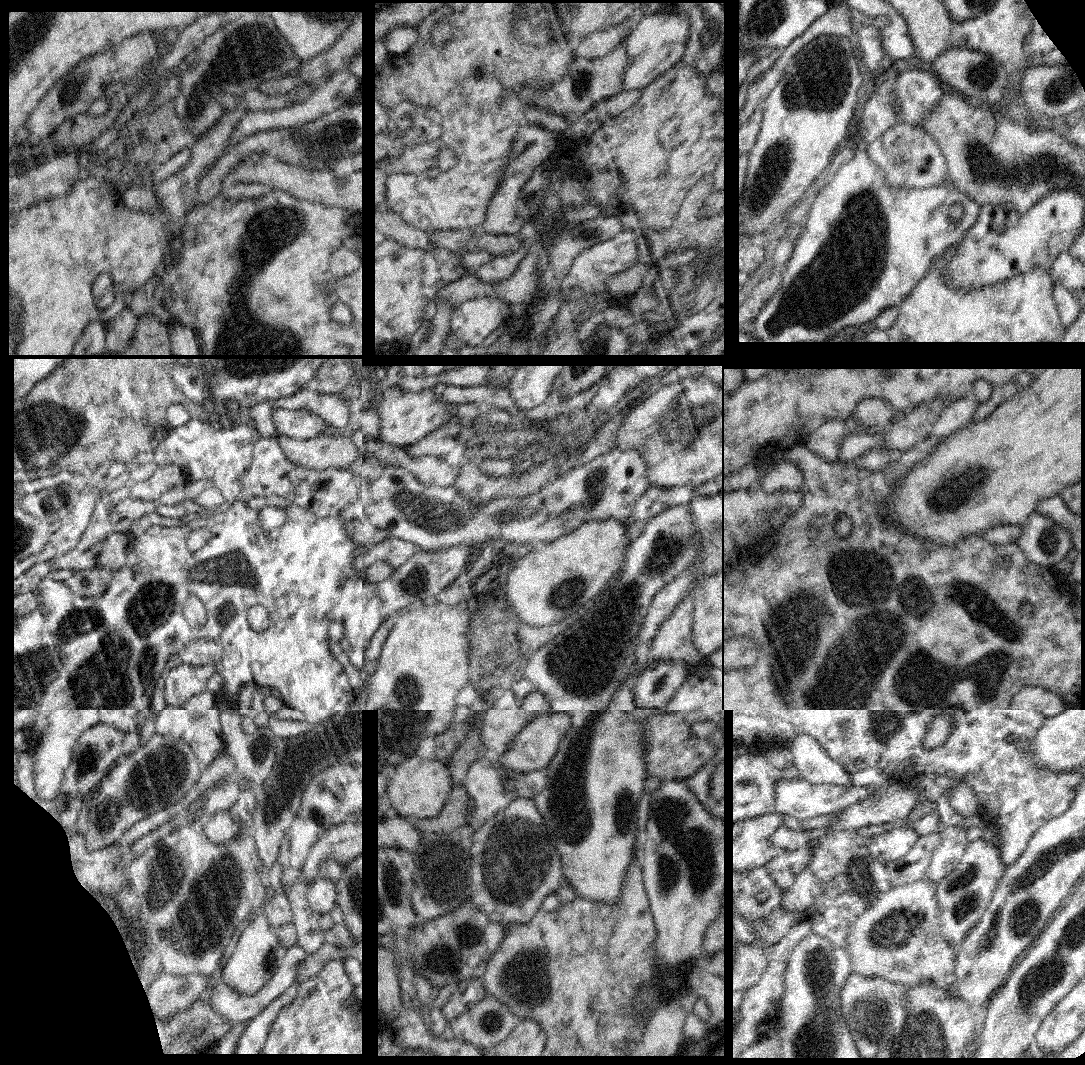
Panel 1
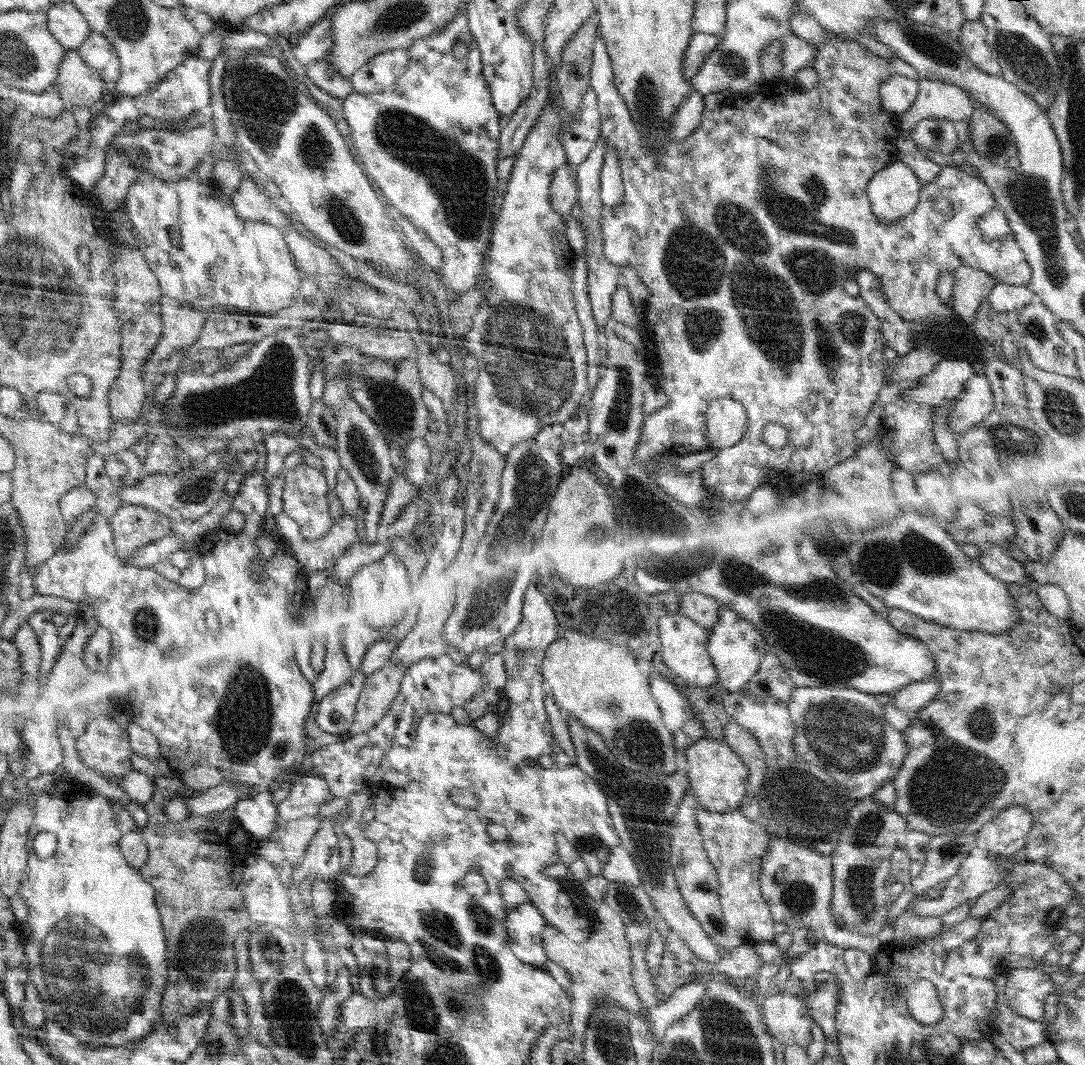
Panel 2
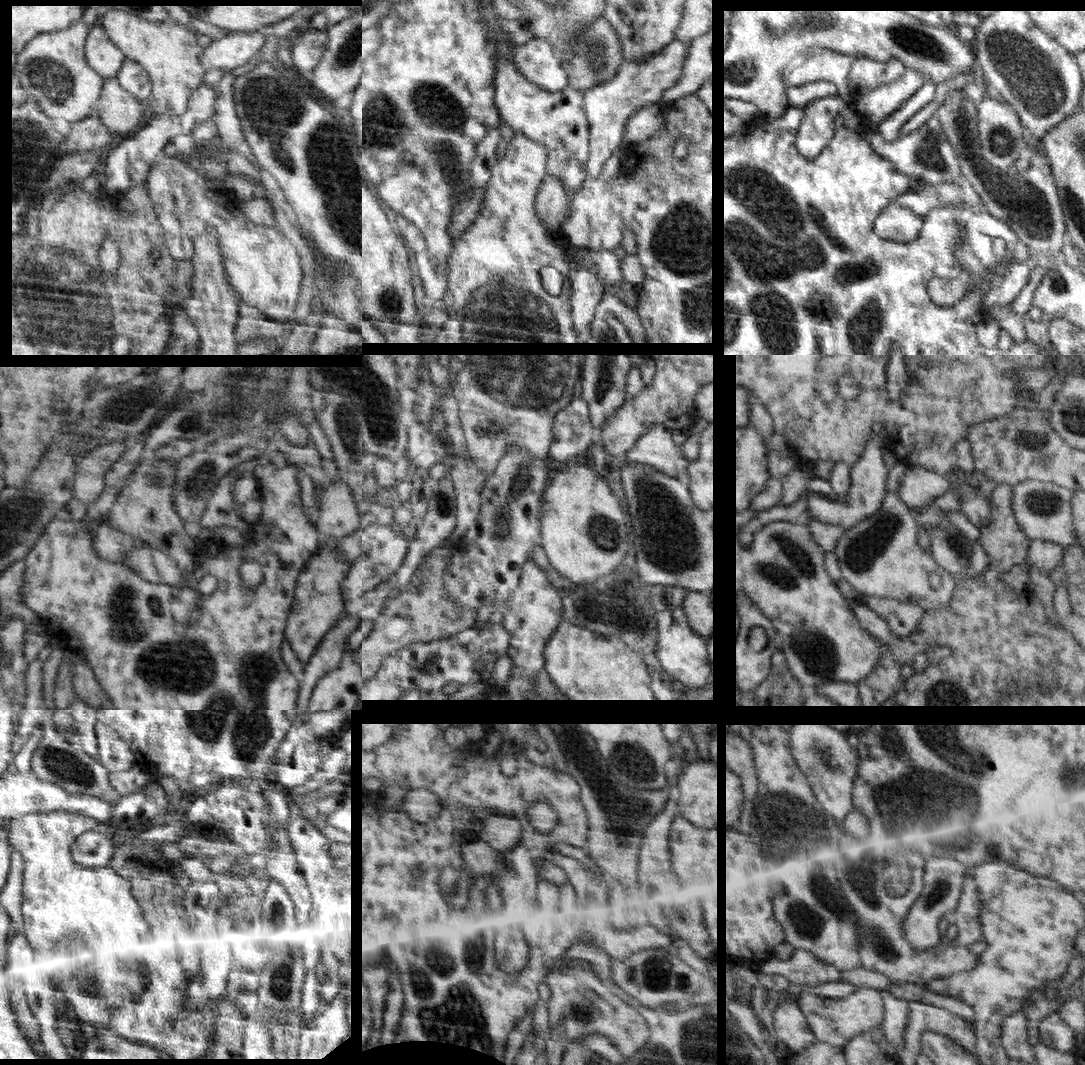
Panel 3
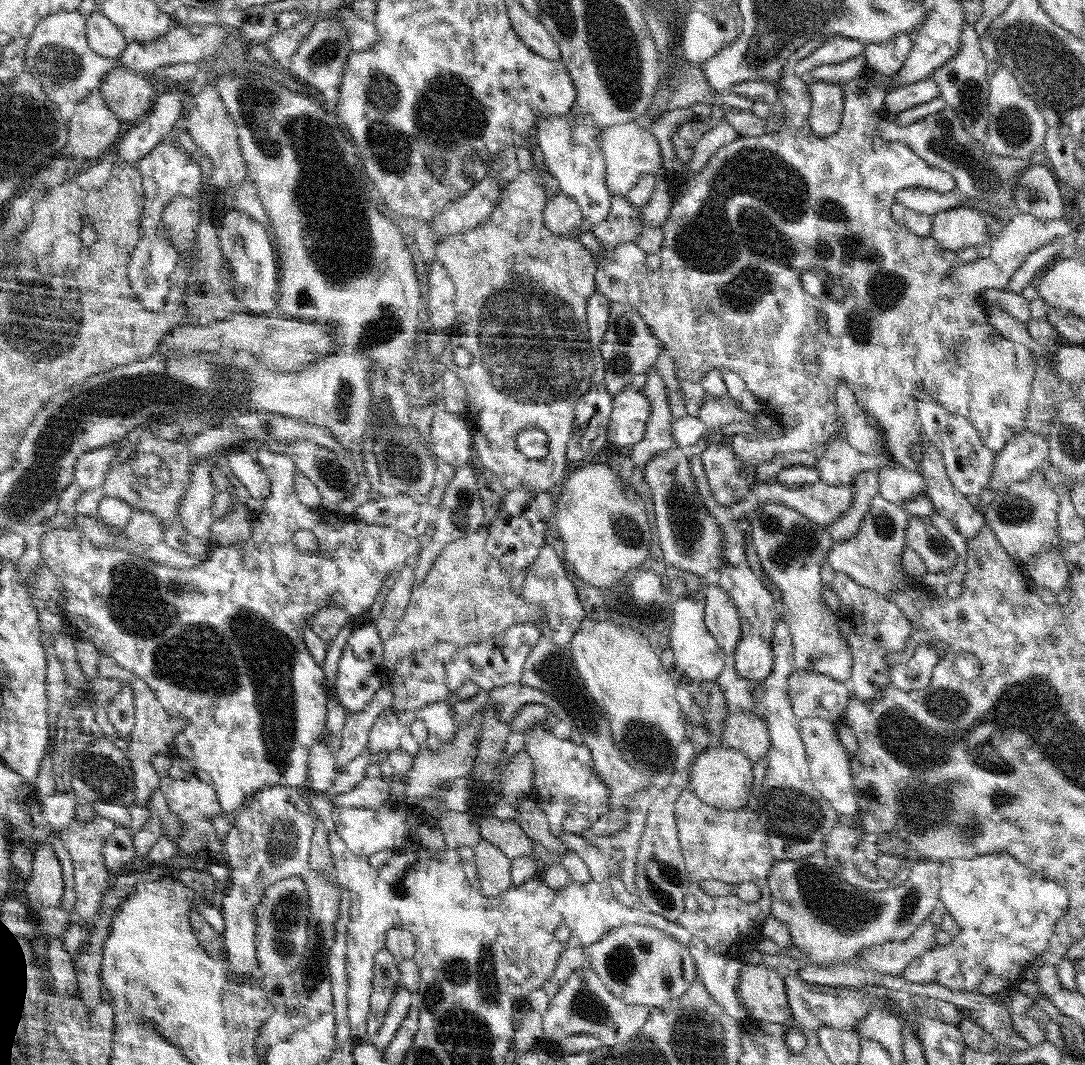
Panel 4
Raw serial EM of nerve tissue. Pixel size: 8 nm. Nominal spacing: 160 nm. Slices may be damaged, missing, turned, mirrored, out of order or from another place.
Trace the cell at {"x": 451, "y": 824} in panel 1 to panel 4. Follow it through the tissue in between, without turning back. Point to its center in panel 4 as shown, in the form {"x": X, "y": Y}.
{"x": 748, "y": 733}

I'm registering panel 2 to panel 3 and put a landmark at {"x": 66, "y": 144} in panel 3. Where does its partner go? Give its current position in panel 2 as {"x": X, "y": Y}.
{"x": 41, "y": 123}

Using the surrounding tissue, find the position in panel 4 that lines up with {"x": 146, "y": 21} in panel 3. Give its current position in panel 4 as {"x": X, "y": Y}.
{"x": 139, "y": 4}

